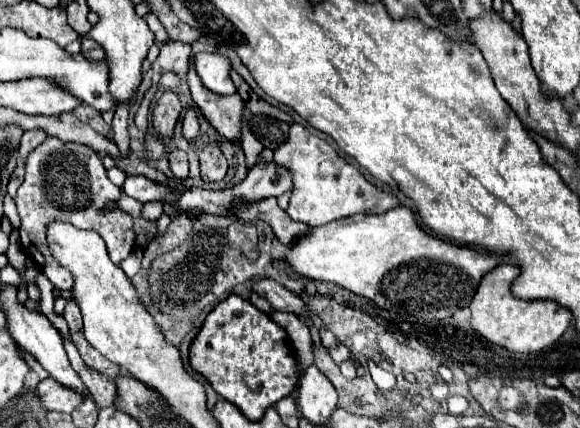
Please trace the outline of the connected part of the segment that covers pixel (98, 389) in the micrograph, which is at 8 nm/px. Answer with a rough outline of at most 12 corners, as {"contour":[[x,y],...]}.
{"contour":[[61,337],[78,371],[100,409],[116,401],[116,383],[86,367],[74,343]]}

